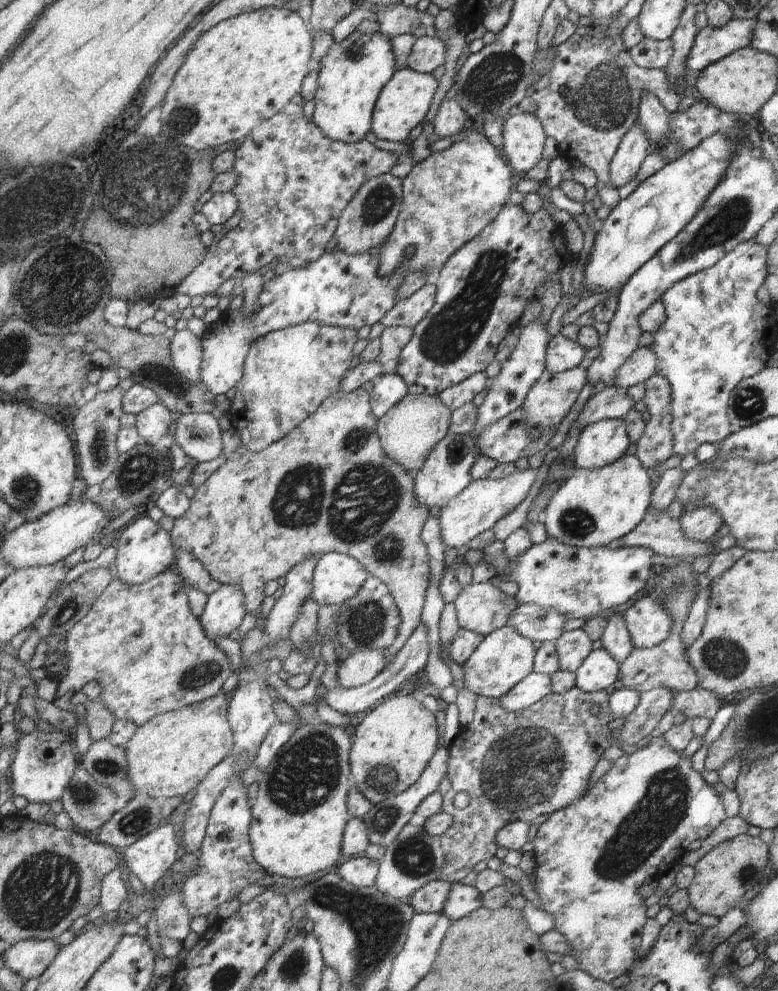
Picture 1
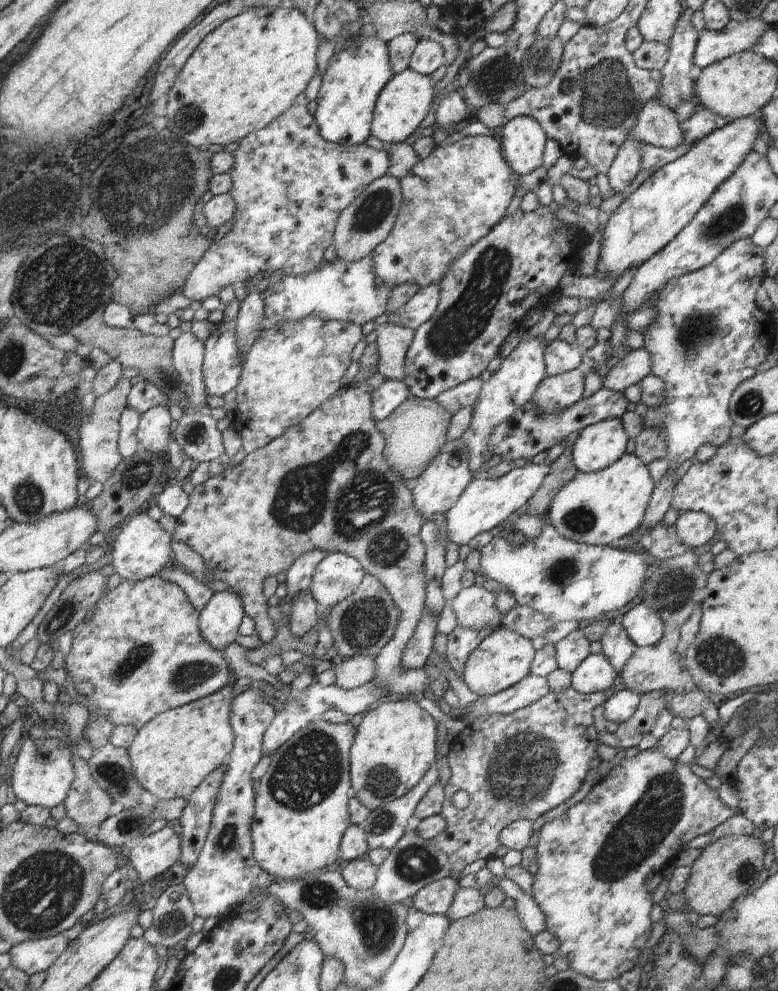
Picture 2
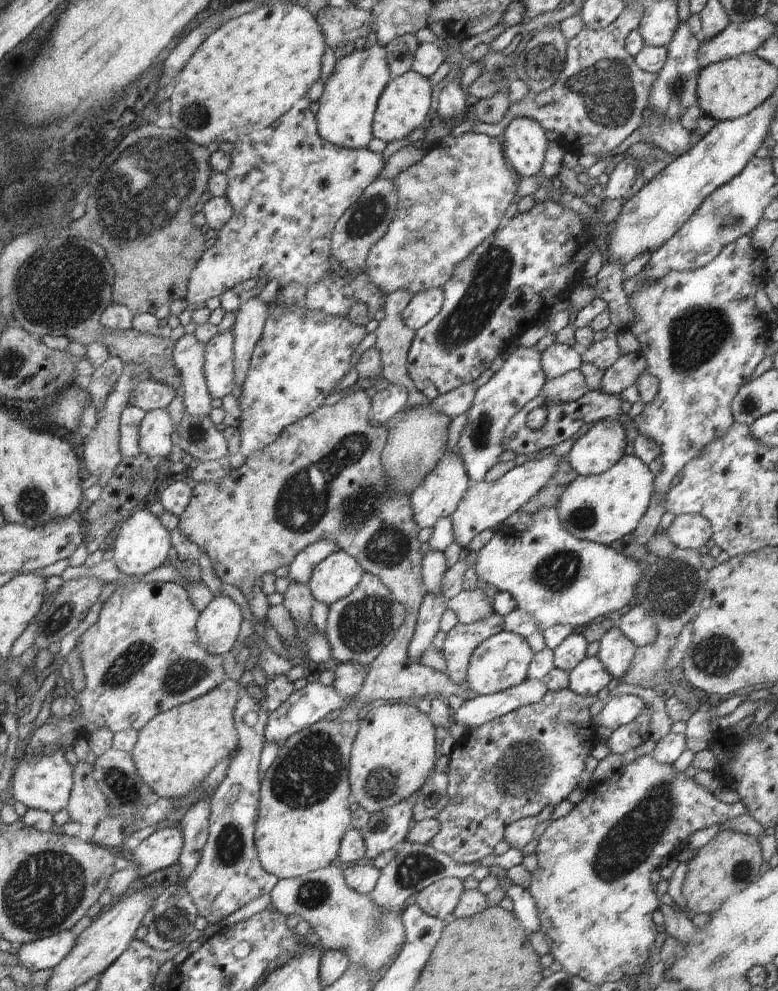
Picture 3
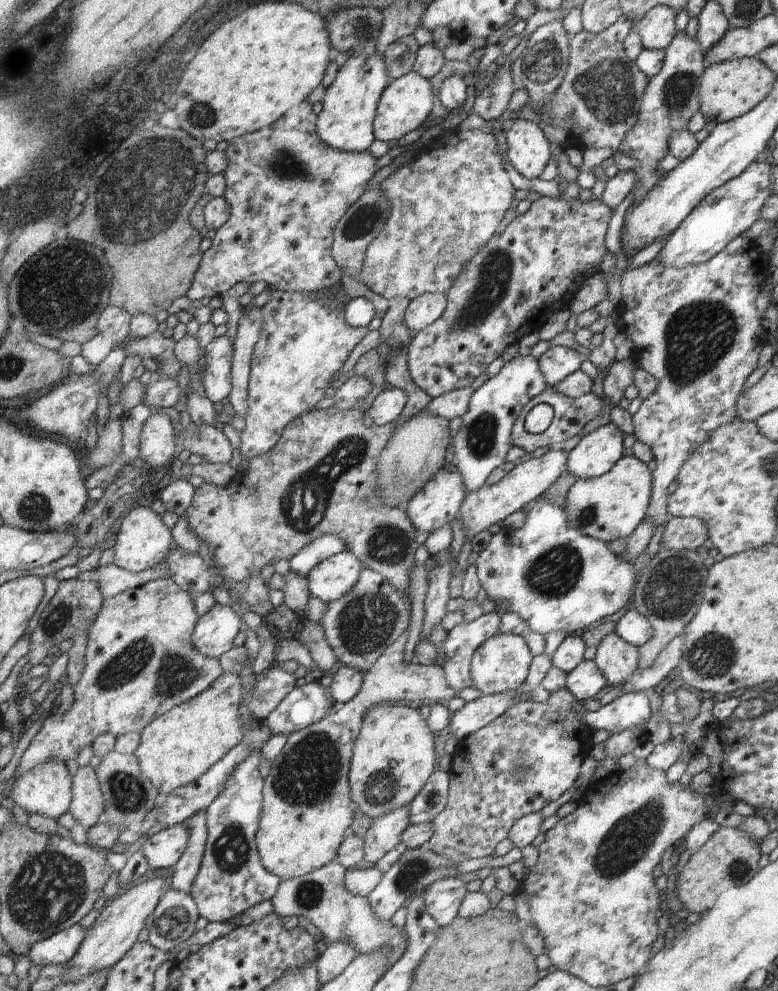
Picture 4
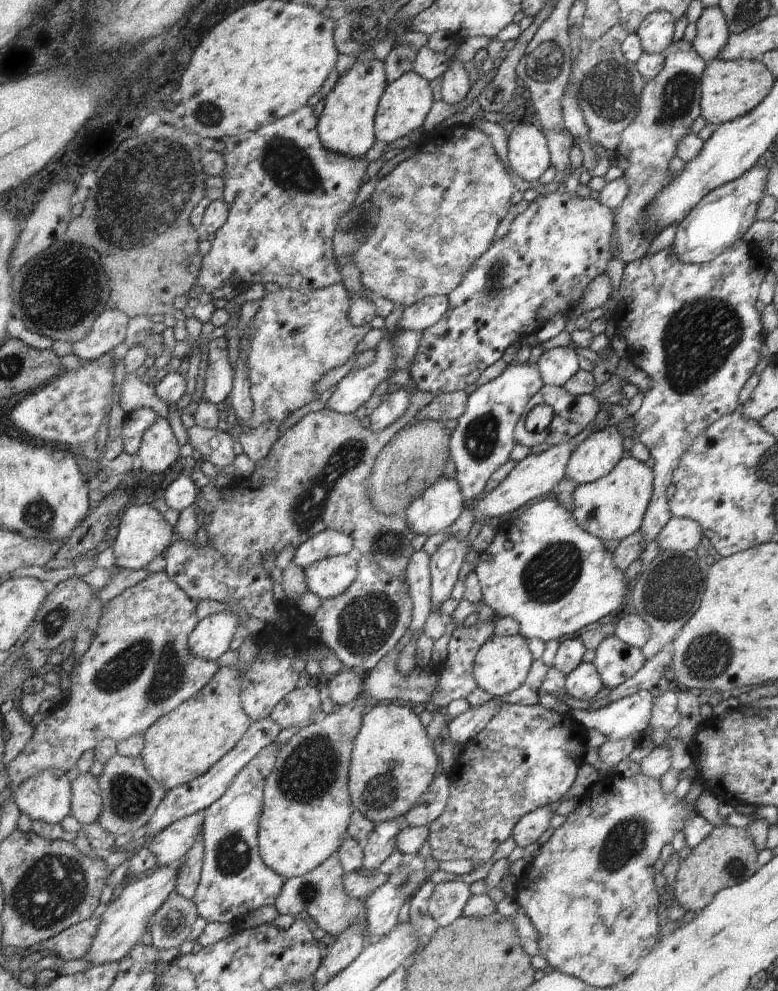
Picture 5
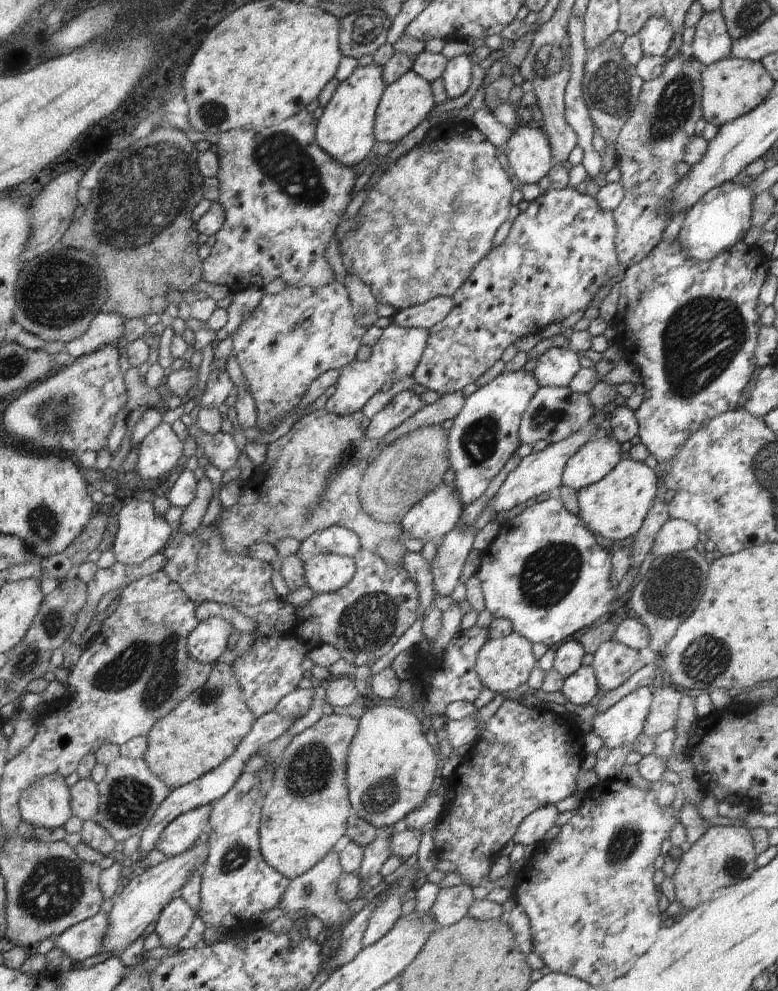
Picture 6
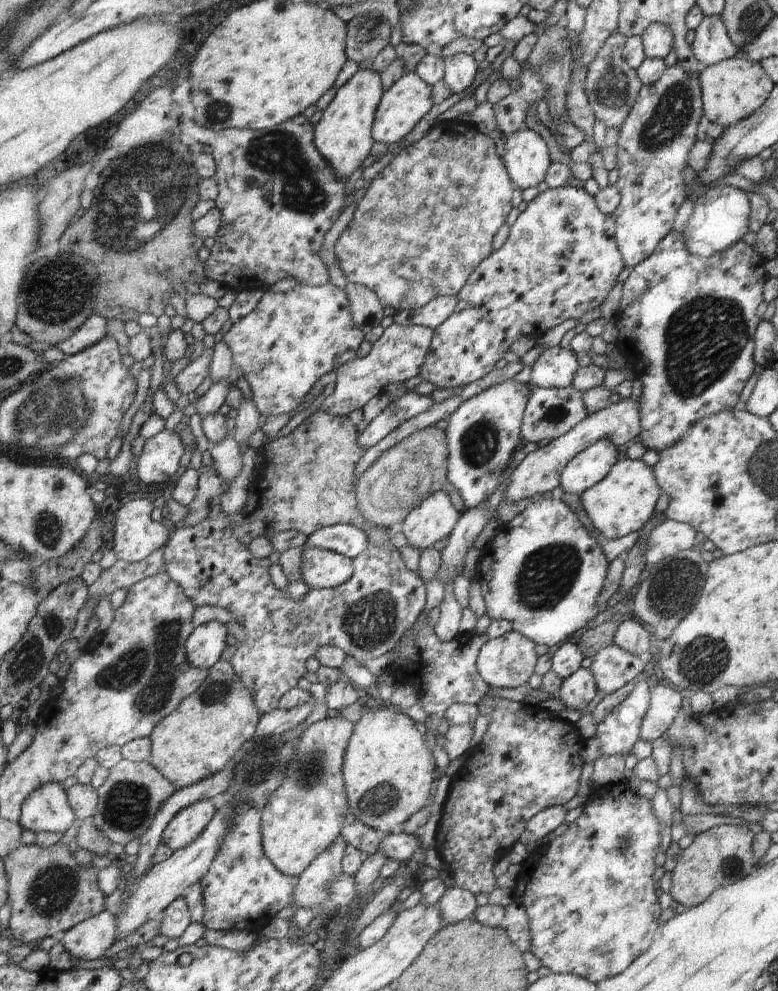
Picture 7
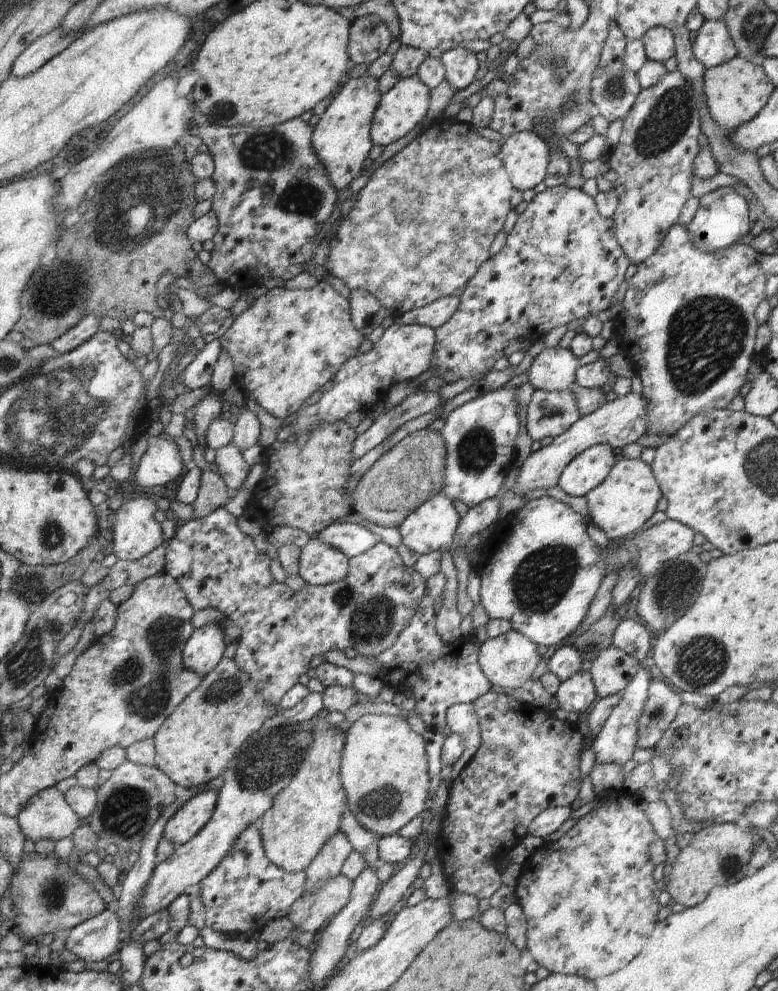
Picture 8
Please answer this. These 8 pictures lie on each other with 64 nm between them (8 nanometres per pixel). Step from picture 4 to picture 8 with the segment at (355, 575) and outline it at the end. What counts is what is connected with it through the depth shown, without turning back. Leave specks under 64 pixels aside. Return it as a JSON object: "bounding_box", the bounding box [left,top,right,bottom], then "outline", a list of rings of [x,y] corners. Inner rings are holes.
{"bounding_box":[300,536,350,585],"outline":[[[311,536],[302,547],[300,576],[310,585],[330,585],[347,578],[350,558],[341,550]]]}

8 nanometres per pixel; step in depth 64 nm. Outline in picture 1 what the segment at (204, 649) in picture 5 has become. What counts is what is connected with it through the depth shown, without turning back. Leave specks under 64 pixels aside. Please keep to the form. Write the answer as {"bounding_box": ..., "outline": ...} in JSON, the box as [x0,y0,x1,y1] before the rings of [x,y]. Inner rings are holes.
{"bounding_box":[200,584,246,642],"outline":[[[225,584],[209,595],[200,623],[204,633],[215,642],[216,638],[229,638],[233,630],[239,631],[246,613],[243,590],[239,586]]]}

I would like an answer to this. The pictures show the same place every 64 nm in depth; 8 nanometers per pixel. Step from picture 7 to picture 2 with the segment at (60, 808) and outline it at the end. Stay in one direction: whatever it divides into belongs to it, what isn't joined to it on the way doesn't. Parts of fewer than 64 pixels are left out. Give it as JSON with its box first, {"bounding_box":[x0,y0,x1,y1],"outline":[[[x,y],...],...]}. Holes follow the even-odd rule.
{"bounding_box":[12,738,75,809],"outline":[[[26,738],[20,743],[15,757],[17,759],[12,774],[12,792],[17,800],[25,802],[27,806],[45,806],[49,809],[58,804],[65,804],[67,794],[75,780],[75,768],[73,768],[69,750],[65,756],[61,756],[57,764],[43,764],[39,762],[39,756],[37,756],[37,744],[31,738]]]}

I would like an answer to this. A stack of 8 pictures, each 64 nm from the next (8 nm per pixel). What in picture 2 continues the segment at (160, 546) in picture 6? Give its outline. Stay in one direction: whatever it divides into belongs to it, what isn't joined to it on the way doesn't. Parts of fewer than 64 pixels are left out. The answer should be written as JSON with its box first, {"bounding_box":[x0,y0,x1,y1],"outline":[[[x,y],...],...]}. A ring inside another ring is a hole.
{"bounding_box":[112,510,174,582],"outline":[[[144,510],[135,513],[122,525],[120,534],[116,537],[113,547],[112,564],[124,581],[141,582],[152,577],[174,564],[172,534],[165,531],[159,522],[148,516]]]}

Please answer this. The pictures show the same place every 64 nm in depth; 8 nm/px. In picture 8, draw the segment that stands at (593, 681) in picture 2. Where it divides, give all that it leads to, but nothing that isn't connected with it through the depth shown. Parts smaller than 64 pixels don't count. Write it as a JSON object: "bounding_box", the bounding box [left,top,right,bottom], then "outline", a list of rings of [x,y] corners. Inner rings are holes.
{"bounding_box":[556,671,600,712],"outline":[[[579,671],[575,676],[562,681],[556,692],[556,706],[569,712],[587,712],[600,694],[590,671]]]}

